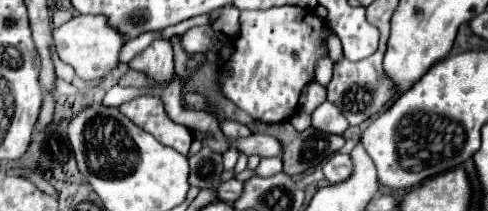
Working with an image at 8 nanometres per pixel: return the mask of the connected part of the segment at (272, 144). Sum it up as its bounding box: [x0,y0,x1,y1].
[230,134,282,156]

